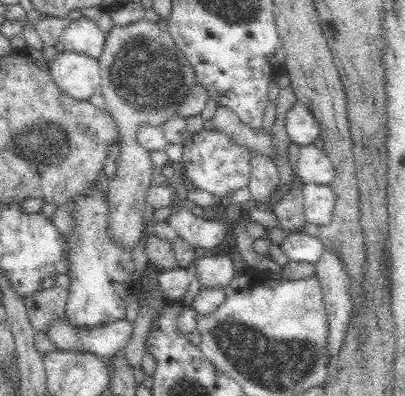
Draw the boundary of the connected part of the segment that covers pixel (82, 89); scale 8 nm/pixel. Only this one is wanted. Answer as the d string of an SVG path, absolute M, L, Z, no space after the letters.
M64 50L60 52L54 61L49 63L49 72L56 83L56 86L62 93L68 97L88 100L94 94L101 94L102 74L99 66L99 60L94 59L83 53Z

